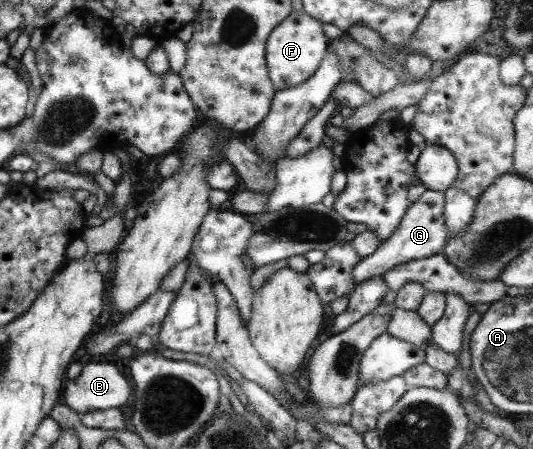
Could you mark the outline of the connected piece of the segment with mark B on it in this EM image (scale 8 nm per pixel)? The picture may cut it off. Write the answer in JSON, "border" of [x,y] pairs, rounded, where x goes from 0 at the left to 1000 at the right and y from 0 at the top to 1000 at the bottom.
{"border":[[[167,806],[148,833],[126,844],[118,893],[137,915],[154,924],[165,915],[220,909],[248,882],[246,853],[212,813]]]}

